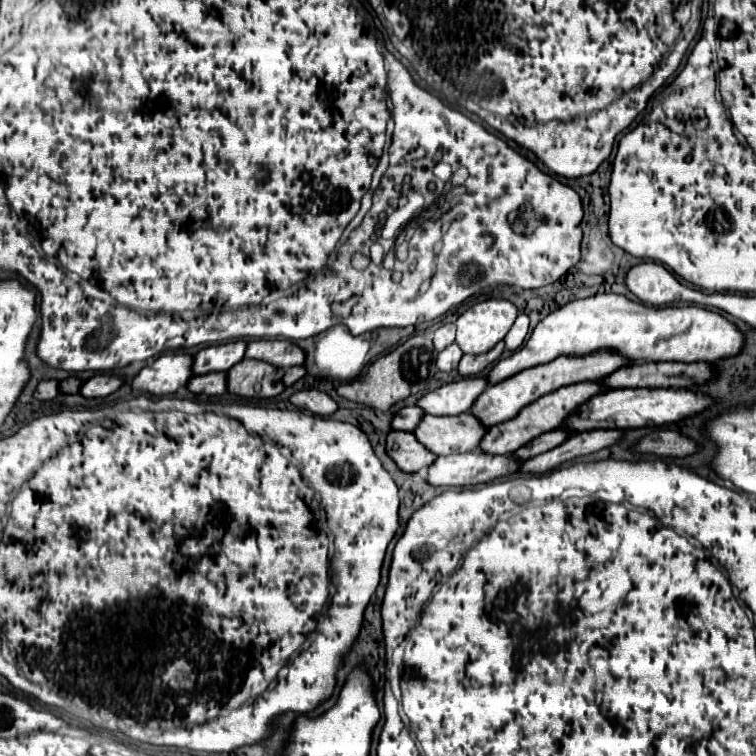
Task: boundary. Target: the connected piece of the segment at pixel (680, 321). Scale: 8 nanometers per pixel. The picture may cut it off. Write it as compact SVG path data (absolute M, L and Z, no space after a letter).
M603 293L593 295L587 299L571 301L557 311L549 313L531 333L527 343L517 349L507 359L501 359L489 373L489 383L501 383L503 379L509 379L509 375L515 375L517 371L535 367L537 363L549 363L549 359L555 359L557 355L583 355L585 351L597 351L597 347L617 347L625 357L633 361L717 361L727 357L737 357L745 347L745 335L739 331L739 327L725 319L719 313L707 311L703 307L685 305L685 307L649 307L643 303L635 303L623 295L617 293Z

